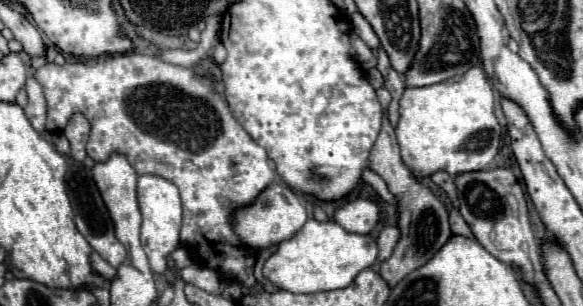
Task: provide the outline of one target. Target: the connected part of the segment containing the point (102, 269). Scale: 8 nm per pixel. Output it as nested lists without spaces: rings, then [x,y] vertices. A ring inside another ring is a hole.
[[[92,252],[92,254],[90,254],[90,264],[92,264],[92,268],[94,268],[100,276],[104,276],[104,278],[108,278],[108,280],[114,280],[114,278],[116,278],[116,268],[112,268],[106,260],[102,260],[102,256],[98,256],[98,252]]]

